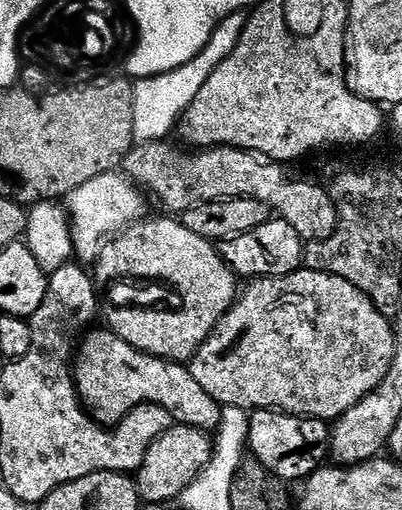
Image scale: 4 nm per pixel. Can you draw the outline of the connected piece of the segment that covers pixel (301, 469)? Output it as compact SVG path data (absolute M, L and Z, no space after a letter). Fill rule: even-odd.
M255 410L249 415L250 434L248 450L275 479L283 483L305 480L319 469L317 442L329 443L330 430L327 423L312 418L296 418L273 411Z

